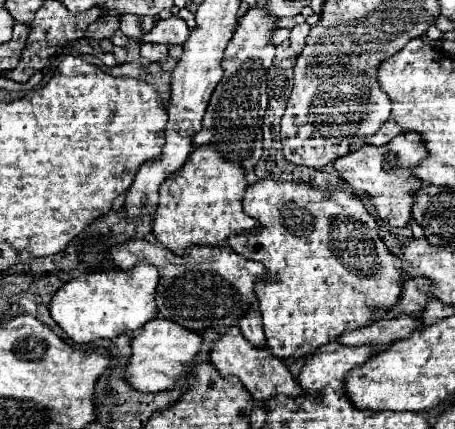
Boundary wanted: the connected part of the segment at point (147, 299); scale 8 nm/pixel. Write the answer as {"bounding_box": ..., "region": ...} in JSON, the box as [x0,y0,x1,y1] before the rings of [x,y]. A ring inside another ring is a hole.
{"bounding_box":[50,262,160,344],"region":[[[136,262],[130,272],[90,272],[66,282],[50,302],[50,316],[54,322],[78,344],[92,342],[96,338],[114,338],[142,328],[156,316],[154,290],[160,276],[148,262]]]}

